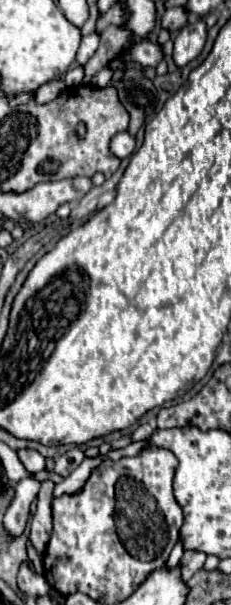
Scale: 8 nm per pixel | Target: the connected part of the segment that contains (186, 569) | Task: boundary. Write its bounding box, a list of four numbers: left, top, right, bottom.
[178,551,206,583]

